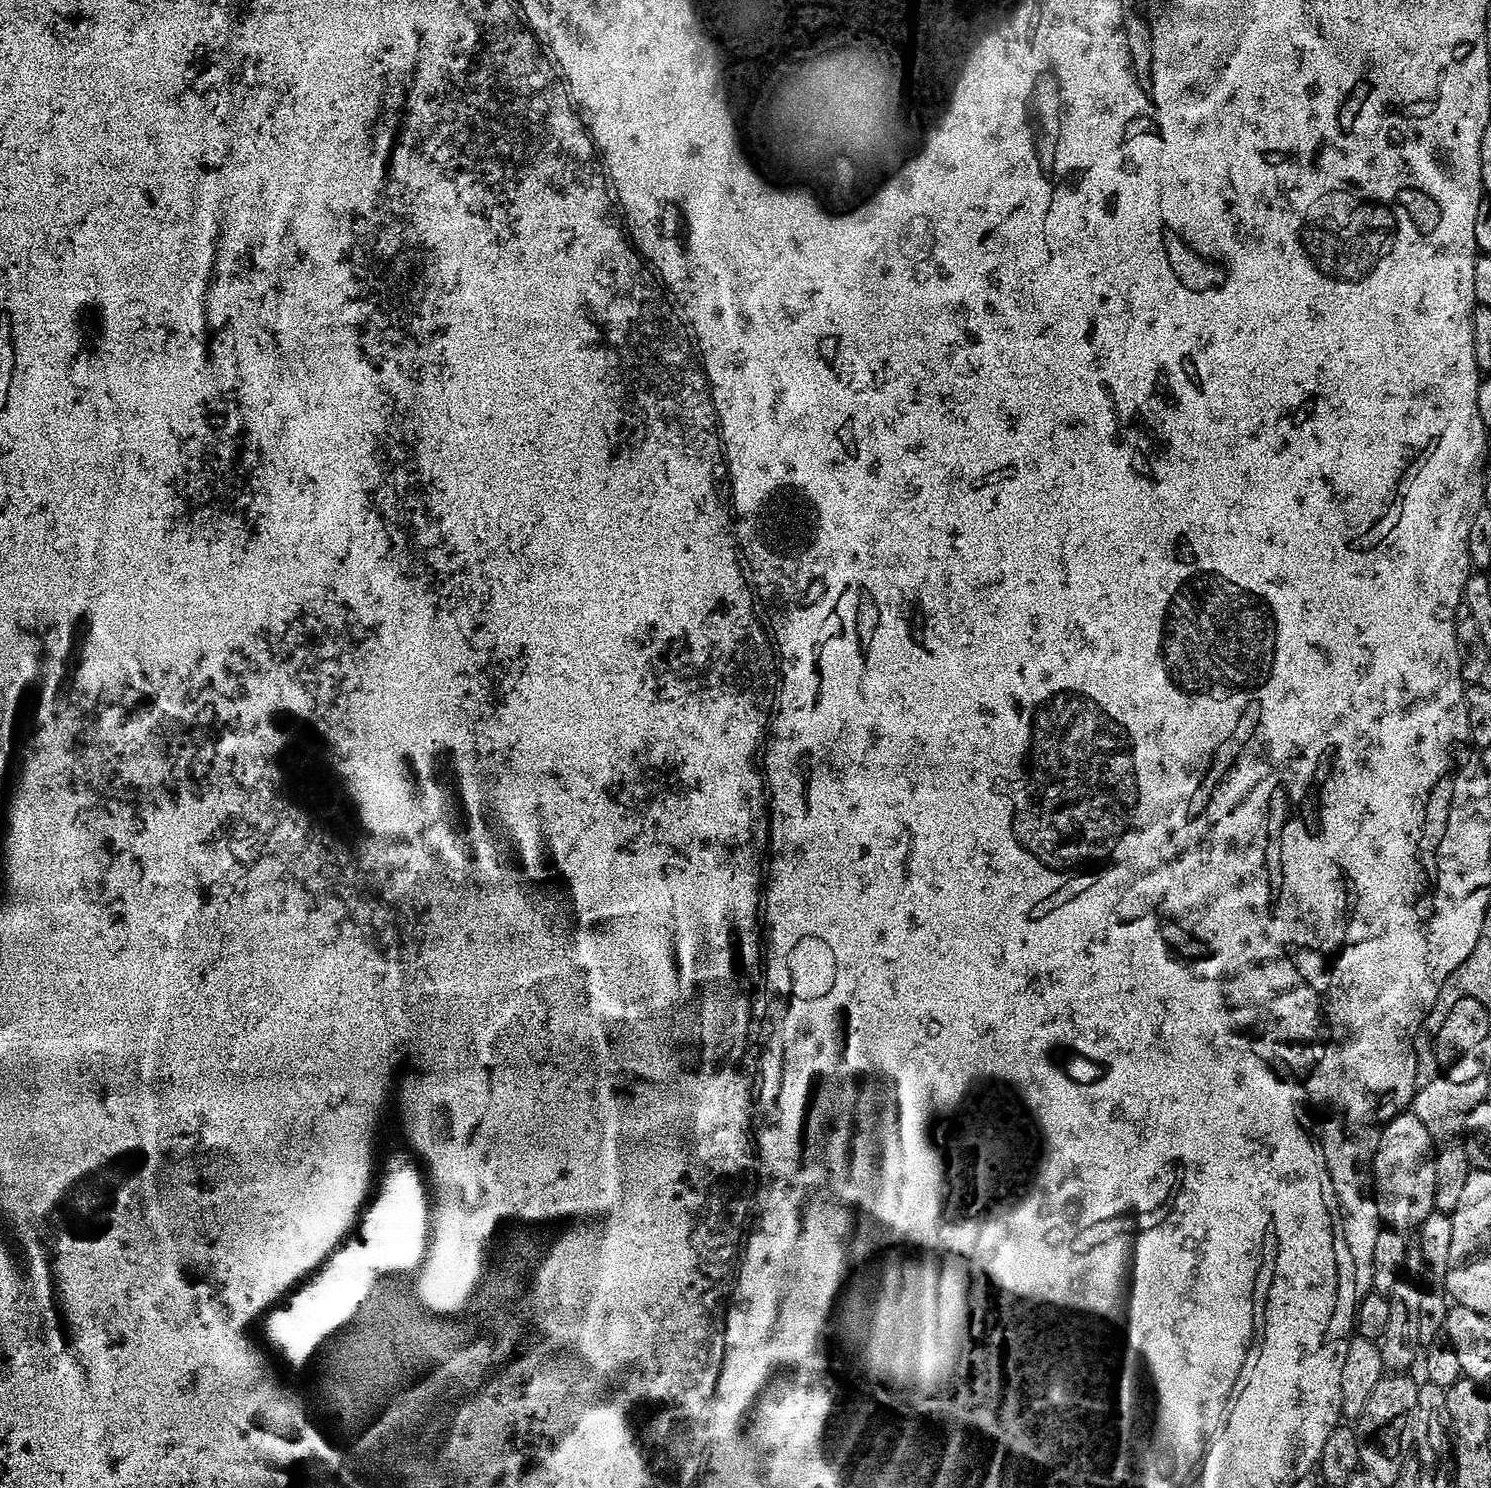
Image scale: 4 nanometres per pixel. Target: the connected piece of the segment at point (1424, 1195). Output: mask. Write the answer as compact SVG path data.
M1410 1110L1393 1116L1383 1125L1376 1153L1372 1155L1372 1182L1376 1209L1387 1227L1397 1230L1415 1229L1426 1214L1434 1210L1436 1199L1436 1154L1432 1150L1430 1130Z

